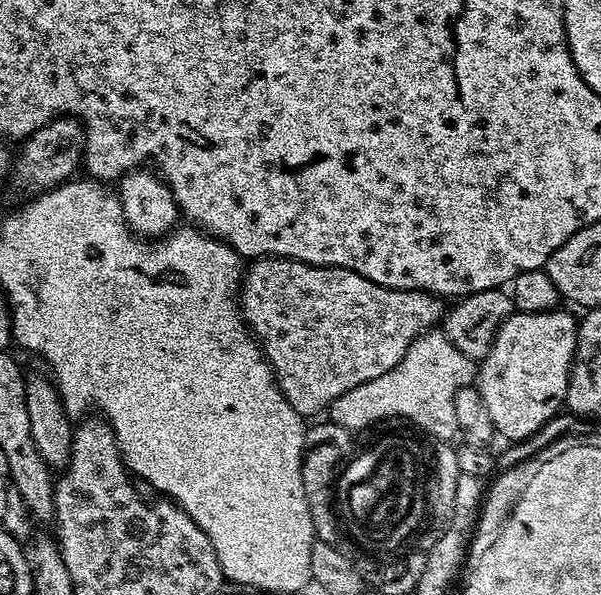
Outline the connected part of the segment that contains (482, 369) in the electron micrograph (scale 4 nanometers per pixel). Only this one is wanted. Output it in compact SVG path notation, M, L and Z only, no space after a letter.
M557 307L551 309L549 313L522 313L514 311L500 325L500 330L496 333L496 338L492 341L492 349L478 365L478 388L485 401L486 407L490 410L490 419L494 419L494 427L501 438L512 441L511 443L521 443L528 437L534 436L539 432L547 421L551 420L556 414L565 408L566 398L568 396L568 377L572 373L572 358L576 356L576 331L578 328L577 318L571 317L568 313L563 313L563 308Z

